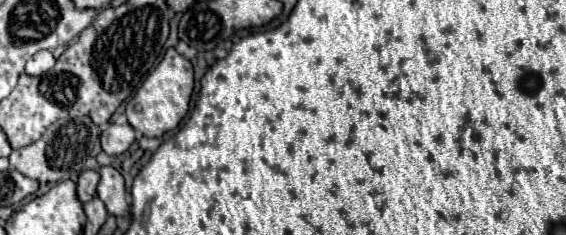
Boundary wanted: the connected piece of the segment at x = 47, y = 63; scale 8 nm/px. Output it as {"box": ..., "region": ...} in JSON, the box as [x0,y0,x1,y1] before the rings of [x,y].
{"box":[25,51,55,75],"region":[[[37,51],[25,65],[25,73],[27,75],[43,75],[45,71],[49,71],[55,65],[55,57],[51,55],[51,51]]]}

